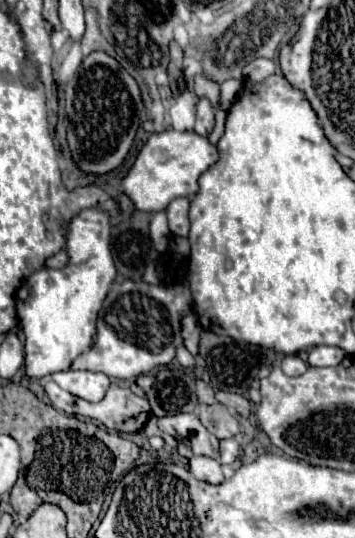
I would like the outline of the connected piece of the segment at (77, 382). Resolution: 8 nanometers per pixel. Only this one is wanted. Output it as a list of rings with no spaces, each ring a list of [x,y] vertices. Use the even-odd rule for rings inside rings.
[[[59,372],[49,376],[53,382],[57,382],[63,390],[87,400],[87,402],[99,402],[107,388],[109,388],[109,378],[101,372]]]

